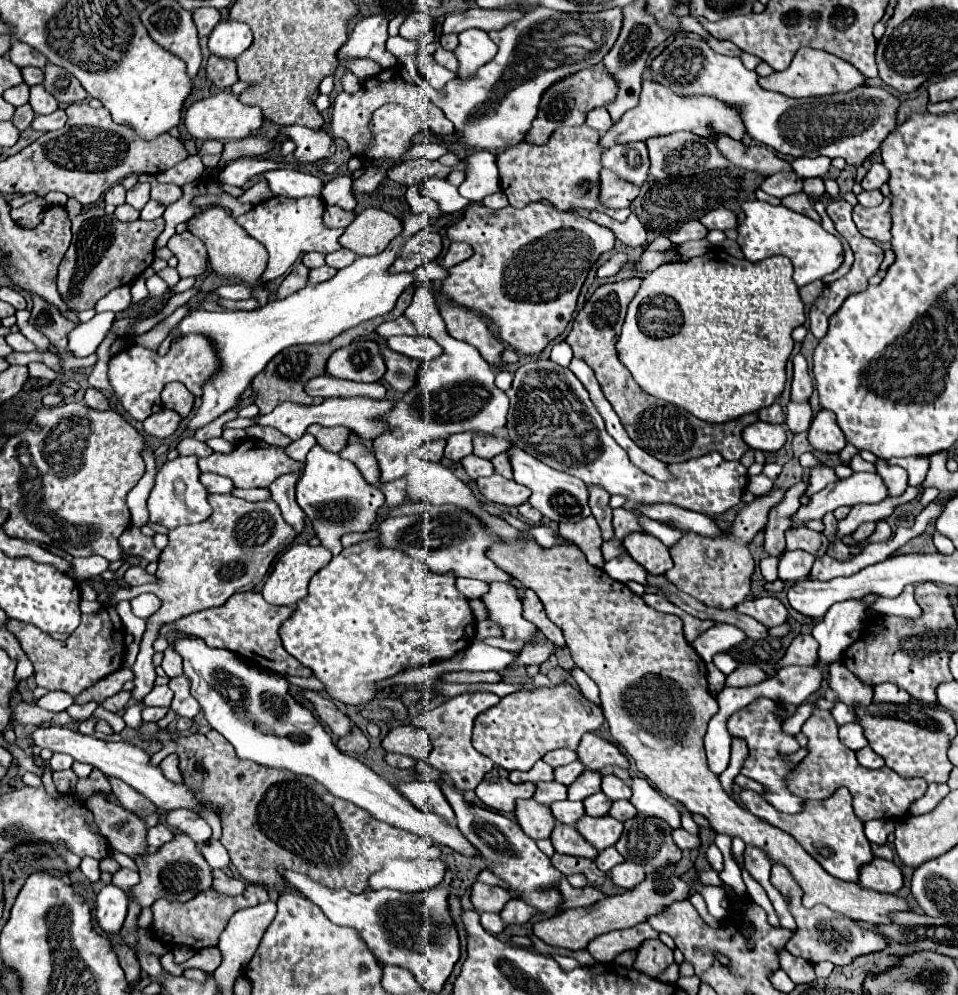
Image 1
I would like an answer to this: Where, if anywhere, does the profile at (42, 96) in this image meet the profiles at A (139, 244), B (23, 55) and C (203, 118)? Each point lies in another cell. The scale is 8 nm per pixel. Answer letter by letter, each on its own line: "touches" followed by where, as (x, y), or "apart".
A: apart
B: apart
C: apart

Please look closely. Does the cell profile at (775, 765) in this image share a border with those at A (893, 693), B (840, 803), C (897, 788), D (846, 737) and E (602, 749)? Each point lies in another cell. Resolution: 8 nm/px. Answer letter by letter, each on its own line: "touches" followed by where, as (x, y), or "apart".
A: apart
B: touches (781, 810)
C: touches (788, 789)
D: apart
E: apart

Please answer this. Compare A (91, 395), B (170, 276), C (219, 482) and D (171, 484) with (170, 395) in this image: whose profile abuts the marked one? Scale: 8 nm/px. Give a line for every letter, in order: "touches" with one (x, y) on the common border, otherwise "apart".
A: apart
B: apart
C: apart
D: apart

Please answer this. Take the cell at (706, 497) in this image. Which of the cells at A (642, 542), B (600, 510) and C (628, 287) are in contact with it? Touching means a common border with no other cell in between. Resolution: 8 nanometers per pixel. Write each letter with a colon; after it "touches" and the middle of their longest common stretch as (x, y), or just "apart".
A: apart
B: touches (602, 488)
C: touches (703, 454)

